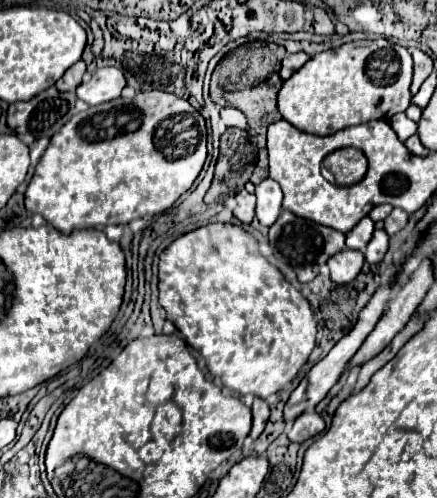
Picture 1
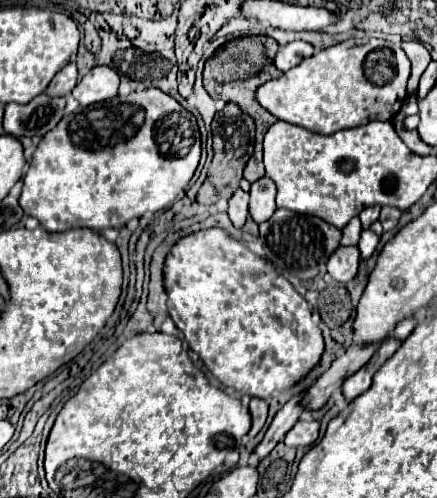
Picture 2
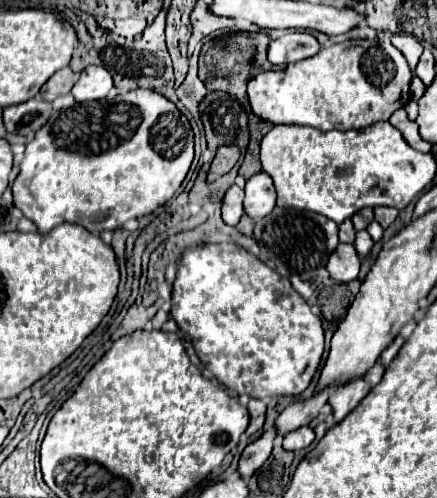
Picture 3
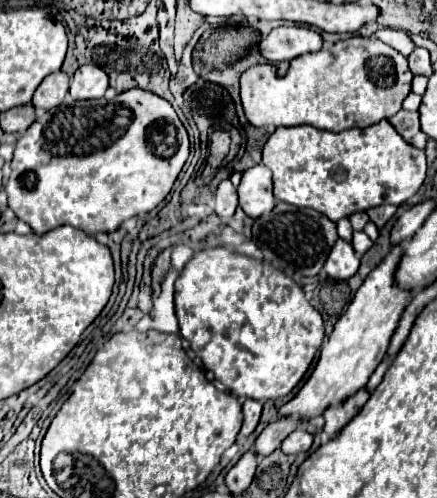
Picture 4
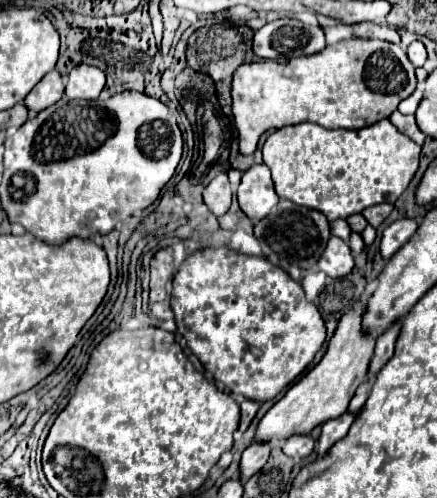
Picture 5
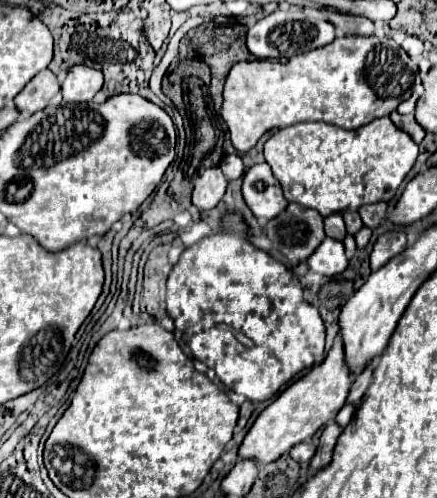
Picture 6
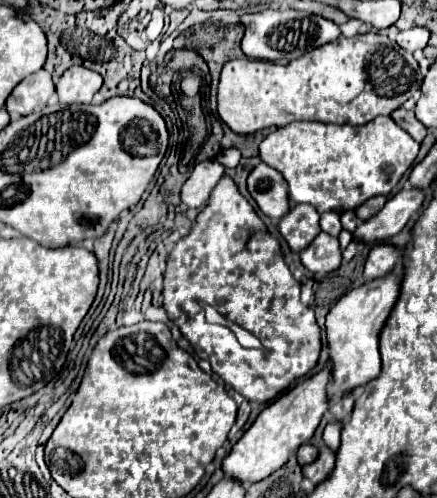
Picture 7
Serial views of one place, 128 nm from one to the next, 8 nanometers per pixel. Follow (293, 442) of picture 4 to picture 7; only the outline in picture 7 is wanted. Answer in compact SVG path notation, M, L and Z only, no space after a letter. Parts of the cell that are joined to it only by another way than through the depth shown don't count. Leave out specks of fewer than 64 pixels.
M302 444L302 446L298 448L298 464L300 464L300 466L310 464L312 460L316 460L316 456L318 456L318 448L312 446L312 444Z

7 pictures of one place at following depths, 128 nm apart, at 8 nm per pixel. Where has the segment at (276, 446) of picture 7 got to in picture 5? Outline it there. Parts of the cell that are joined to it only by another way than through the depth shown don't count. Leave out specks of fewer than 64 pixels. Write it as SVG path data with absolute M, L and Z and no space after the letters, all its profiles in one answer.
M366 296L362 298L362 302L356 306L354 312L348 312L342 316L334 336L330 338L328 342L328 350L324 354L324 358L318 362L318 366L314 366L306 376L302 376L266 414L264 418L258 422L258 428L256 428L256 436L254 436L254 442L260 442L260 444L268 444L268 442L274 442L274 440L286 440L290 436L302 436L302 434L310 434L318 424L324 424L332 418L338 418L340 414L346 412L356 388L366 380L366 372L368 372L368 362L374 354L374 338L366 336L362 332L362 326L360 326L360 312L364 312L364 300Z

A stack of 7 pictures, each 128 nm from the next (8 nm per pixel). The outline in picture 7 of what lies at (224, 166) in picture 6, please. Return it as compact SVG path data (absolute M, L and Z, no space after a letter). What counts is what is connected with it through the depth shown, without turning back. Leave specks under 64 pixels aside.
M228 148L228 150L222 150L218 154L218 160L226 166L226 168L236 168L240 164L240 152L236 148Z

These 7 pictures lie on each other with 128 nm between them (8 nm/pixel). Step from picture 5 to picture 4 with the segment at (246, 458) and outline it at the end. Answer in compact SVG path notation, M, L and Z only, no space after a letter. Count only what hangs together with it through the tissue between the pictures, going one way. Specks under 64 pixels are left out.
M278 418L278 420L270 422L270 424L264 428L264 432L256 438L252 450L256 452L256 456L264 458L264 456L268 456L272 450L276 450L276 448L282 444L282 440L284 440L290 432L294 432L294 430L300 428L300 426L302 426L302 422L298 422L296 418Z

